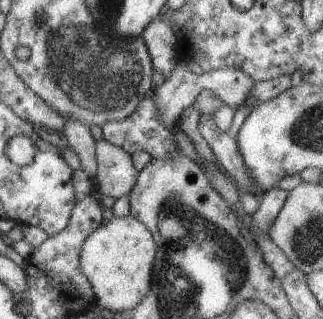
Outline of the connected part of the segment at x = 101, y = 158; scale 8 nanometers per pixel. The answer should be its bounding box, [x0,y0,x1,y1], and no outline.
[95,138,138,203]

